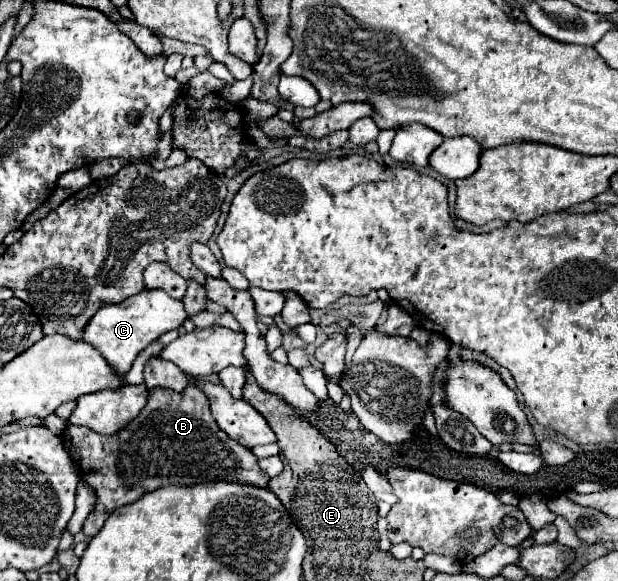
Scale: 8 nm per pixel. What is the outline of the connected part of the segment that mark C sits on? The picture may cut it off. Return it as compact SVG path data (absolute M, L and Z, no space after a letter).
M143 290L137 296L129 296L129 300L101 308L85 326L83 340L93 344L119 376L125 376L145 346L155 342L161 334L183 326L185 320L187 312L183 308L183 300L173 300L161 290Z

